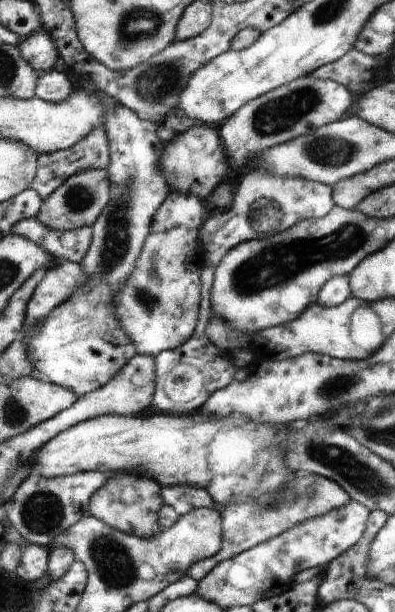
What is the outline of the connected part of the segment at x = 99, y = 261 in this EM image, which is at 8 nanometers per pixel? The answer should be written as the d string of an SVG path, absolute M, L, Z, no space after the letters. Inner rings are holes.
M89 79L81 81L79 87L95 93L105 107L103 125L112 143L112 160L106 171L112 185L112 192L109 194L109 203L105 205L104 211L101 212L96 223L90 226L93 236L91 247L80 262L84 266L87 283L41 321L37 335L25 338L29 361L33 361L33 373L30 376L65 387L76 394L77 398L85 397L88 393L93 393L108 384L127 366L128 361L137 355L135 343L129 339L129 335L123 331L123 327L119 325L115 317L113 301L115 301L115 293L119 291L119 287L127 281L129 273L133 273L133 265L137 263L137 257L141 255L141 249L144 248L145 241L152 232L157 211L168 199L171 191L161 167L165 143L159 140L154 122L141 118L132 109L123 106L113 97L105 95L103 91L95 91Z

